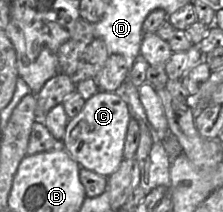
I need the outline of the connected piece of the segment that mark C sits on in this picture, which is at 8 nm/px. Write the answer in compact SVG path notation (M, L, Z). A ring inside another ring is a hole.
M99 90L85 101L82 110L68 120L63 148L81 168L109 177L124 159L124 145L131 115L127 103L118 92Z

